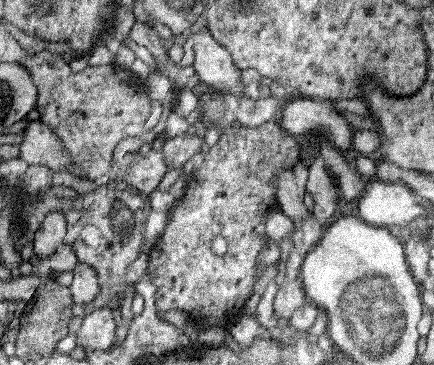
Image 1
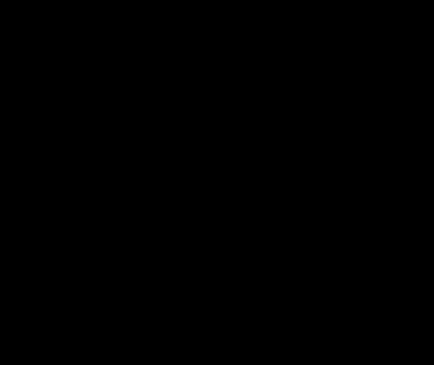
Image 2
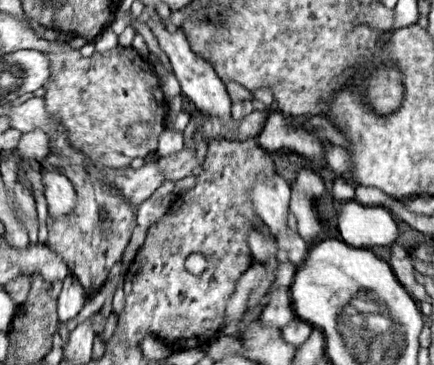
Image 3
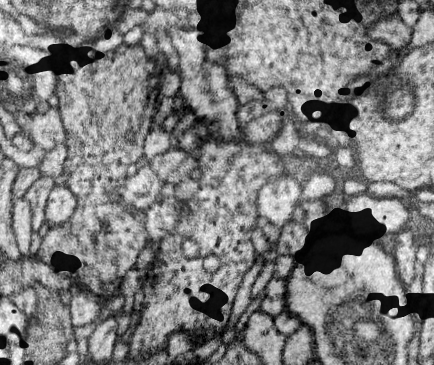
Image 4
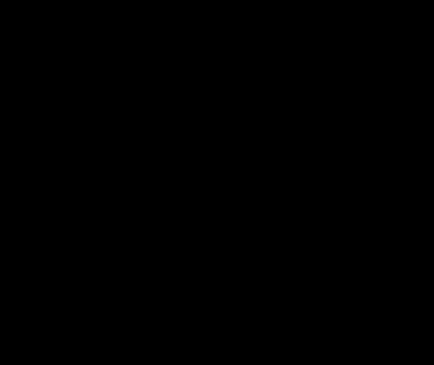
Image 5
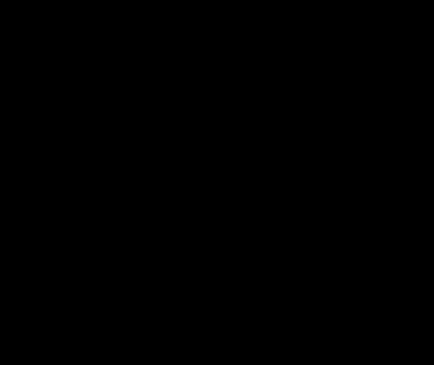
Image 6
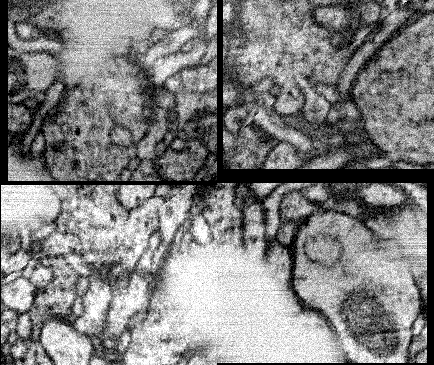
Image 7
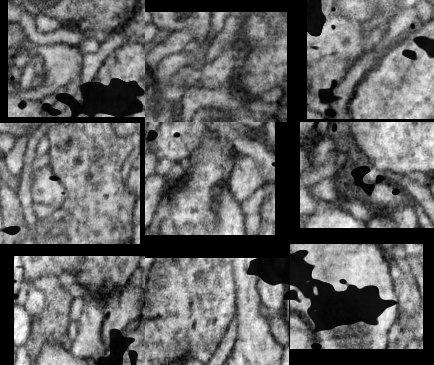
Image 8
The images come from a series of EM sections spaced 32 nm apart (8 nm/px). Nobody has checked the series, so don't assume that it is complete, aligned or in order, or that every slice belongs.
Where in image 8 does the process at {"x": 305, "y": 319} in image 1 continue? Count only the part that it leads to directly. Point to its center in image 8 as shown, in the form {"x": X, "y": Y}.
{"x": 278, "y": 326}

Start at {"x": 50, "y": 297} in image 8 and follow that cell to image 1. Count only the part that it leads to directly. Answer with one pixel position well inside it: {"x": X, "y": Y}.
{"x": 46, "y": 317}

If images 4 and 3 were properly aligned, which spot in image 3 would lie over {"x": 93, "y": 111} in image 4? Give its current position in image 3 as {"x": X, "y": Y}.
{"x": 86, "y": 102}

